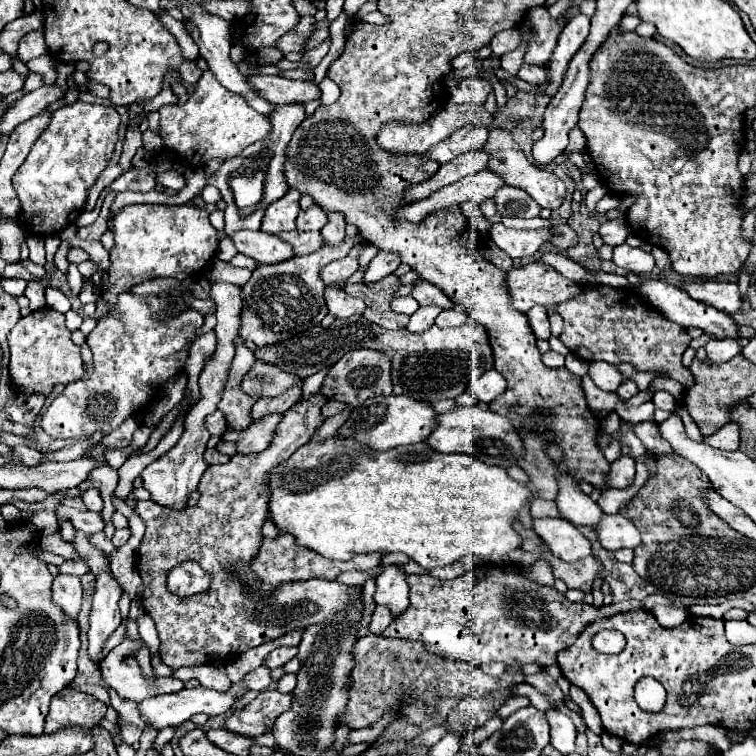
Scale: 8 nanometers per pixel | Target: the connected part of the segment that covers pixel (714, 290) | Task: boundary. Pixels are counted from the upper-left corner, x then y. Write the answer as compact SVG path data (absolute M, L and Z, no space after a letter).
M700 281L700 283L684 283L682 291L686 291L692 299L704 301L728 315L734 315L742 307L740 291L736 283L718 283L718 281Z

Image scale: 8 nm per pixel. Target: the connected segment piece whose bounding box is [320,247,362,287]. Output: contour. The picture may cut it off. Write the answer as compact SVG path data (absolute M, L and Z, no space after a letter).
M356 247L350 251L348 257L340 259L340 261L334 261L330 265L326 265L320 273L320 279L324 281L326 287L342 287L342 283L360 267L358 265L358 253L360 253L362 247Z

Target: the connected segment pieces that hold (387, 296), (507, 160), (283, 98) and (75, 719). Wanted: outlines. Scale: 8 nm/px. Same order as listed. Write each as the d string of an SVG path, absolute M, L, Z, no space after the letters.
M388 275L378 283L356 283L344 285L344 291L352 297L360 297L366 303L364 317L386 329L404 329L408 325L408 315L398 315L390 311L390 301L400 287L400 279L396 275Z
M492 127L492 131L488 133L488 141L482 147L486 149L486 153L490 153L490 165L486 165L486 169L490 173L498 173L506 185L510 187L518 187L522 191L526 191L540 207L548 207L548 209L558 209L564 195L566 195L566 187L562 183L562 179L558 179L552 171L548 169L540 169L534 167L522 153L522 149L518 147L518 143L512 139L512 133L506 131L504 127Z
M252 75L248 79L256 91L274 105L290 105L300 103L306 105L308 101L320 99L320 89L312 81L294 81L286 77L270 77L270 75Z
M66 687L52 697L44 731L56 733L66 725L80 725L92 729L104 719L104 715L106 715L106 703L98 701L92 695Z

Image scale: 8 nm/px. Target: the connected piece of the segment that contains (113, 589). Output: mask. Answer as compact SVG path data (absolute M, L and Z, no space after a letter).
M104 569L96 575L96 593L90 611L90 631L88 631L88 655L92 661L100 661L100 651L110 637L110 633L120 625L120 609L118 601L122 597L122 587L110 573Z

